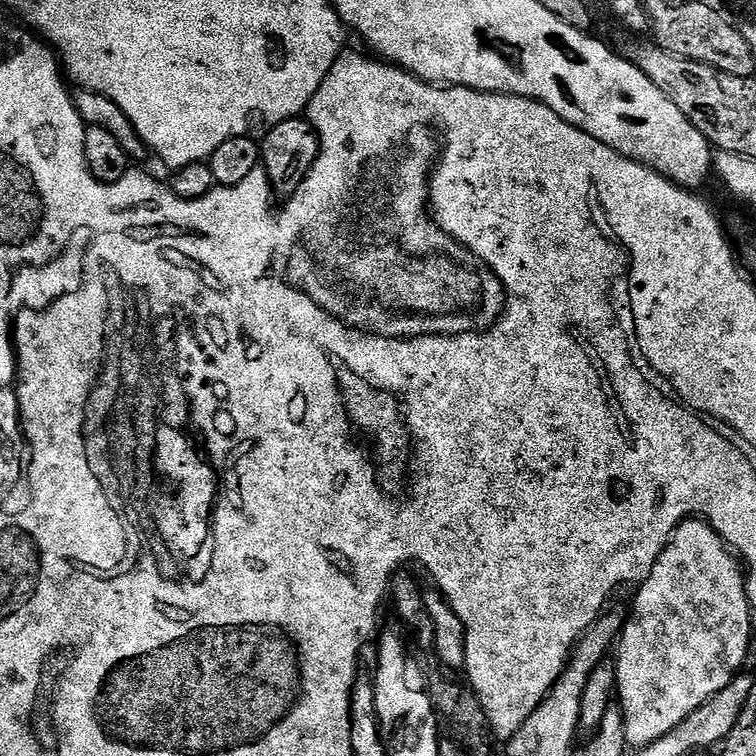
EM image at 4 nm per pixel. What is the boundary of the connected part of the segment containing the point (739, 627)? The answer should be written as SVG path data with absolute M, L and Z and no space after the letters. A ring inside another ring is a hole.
M689 518L676 527L668 544L662 550L658 562L650 570L650 574L644 579L643 584L635 589L636 601L632 604L632 613L627 613L624 622L624 631L621 632L618 641L618 651L614 656L615 672L617 674L616 696L618 706L624 712L626 722L626 738L633 749L644 748L650 742L658 742L662 734L670 734L678 722L690 718L694 710L698 710L718 690L730 686L730 682L741 675L744 659L748 656L748 647L752 644L752 612L753 605L748 603L748 585L746 583L746 572L742 567L741 561L737 559L731 548L724 543L723 538L709 526L708 521L703 518Z

